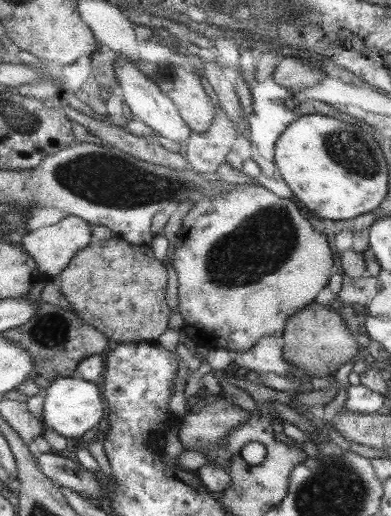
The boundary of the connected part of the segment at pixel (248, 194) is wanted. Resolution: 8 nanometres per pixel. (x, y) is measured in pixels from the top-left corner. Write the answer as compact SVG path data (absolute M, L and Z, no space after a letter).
M230 184L229 187L224 194L220 194L214 199L206 198L191 207L184 217L181 228L176 232L177 240L172 261L178 273L178 310L185 321L183 330L200 350L226 349L226 351L244 353L248 349L254 348L258 341L266 336L282 337L283 333L287 331L288 320L302 308L308 307L308 304L316 299L316 295L326 287L326 283L332 275L334 257L332 257L332 249L326 239L327 235L318 235L318 232L312 229L310 221L302 217L300 209L294 205L292 200L276 196L261 184Z

